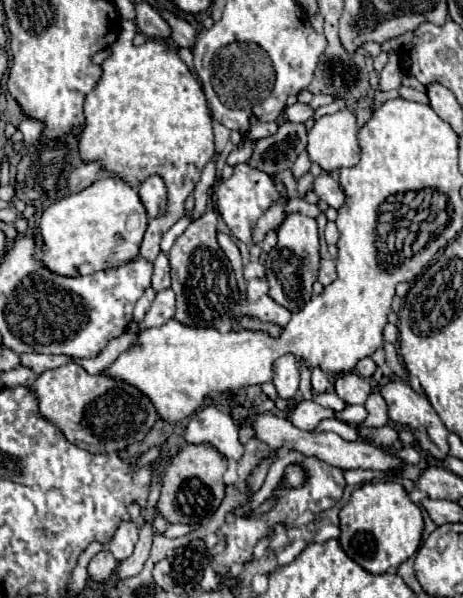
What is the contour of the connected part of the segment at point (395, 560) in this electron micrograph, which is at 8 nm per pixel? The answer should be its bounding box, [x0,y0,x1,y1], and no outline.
[339,480,423,574]

